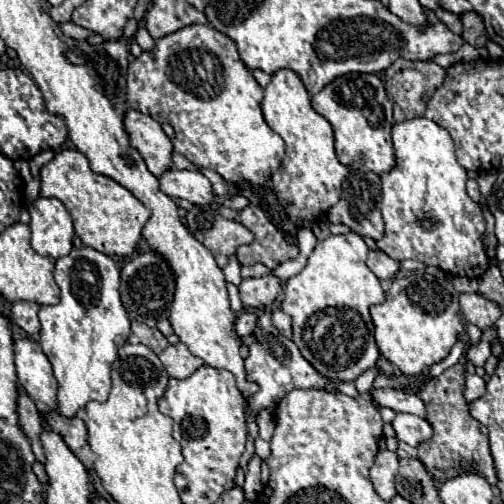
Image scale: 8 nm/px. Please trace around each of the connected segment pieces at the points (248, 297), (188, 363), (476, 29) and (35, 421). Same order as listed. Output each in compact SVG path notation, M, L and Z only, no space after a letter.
M271 273L259 279L245 279L237 285L239 297L247 309L267 309L279 295L281 283Z
M175 343L175 345L167 345L161 353L159 353L161 363L165 365L169 377L175 379L185 379L189 377L195 369L199 369L201 365L205 365L199 357L191 355L191 351L183 345L183 343Z
M475 11L463 13L461 21L463 21L463 39L465 39L465 43L471 43L475 47L483 47L489 41L479 13L475 13Z
M21 395L17 399L19 403L19 425L25 431L25 435L31 439L33 445L33 453L37 457L37 461L41 465L45 465L45 453L43 453L43 445L39 441L39 435L43 433L43 423L41 423L41 415L37 405L31 401L29 395Z

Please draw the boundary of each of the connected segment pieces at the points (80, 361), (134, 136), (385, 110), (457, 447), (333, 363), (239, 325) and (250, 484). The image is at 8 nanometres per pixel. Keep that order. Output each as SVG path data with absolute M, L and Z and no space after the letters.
M73 247L69 255L55 261L53 275L61 295L57 305L39 309L41 347L59 381L57 413L73 417L89 401L107 401L117 339L127 339L131 329L119 299L119 267L109 255L91 247Z
M129 111L125 117L125 129L129 133L131 145L141 153L147 169L155 177L161 177L167 169L171 169L173 143L153 117L147 117L139 111Z
M349 73L331 81L323 91L311 97L313 109L323 115L335 131L335 149L343 165L373 171L377 175L395 167L395 151L391 143L393 105L385 93L383 81L371 73Z
M453 365L425 385L419 393L427 407L427 421L433 427L433 437L417 447L419 461L439 483L453 479L463 473L477 473L485 477L491 485L497 485L497 473L493 457L489 451L489 437L485 427L469 415L469 405L463 399L465 391L465 369L463 365Z
M349 231L343 235L331 235L325 241L317 241L315 249L307 259L305 269L299 275L291 277L283 287L285 299L281 309L293 319L293 341L297 343L301 355L321 375L335 381L355 381L365 369L371 369L379 359L369 307L375 303L383 303L385 291L381 287L381 281L365 265L367 253L369 253L369 247L357 233Z
M245 313L245 315L241 315L241 317L237 319L237 323L235 323L237 335L239 335L239 337L251 335L251 333L255 331L255 323L257 323L257 315L255 315L255 313Z
M253 457L247 465L247 473L245 473L245 483L243 483L243 491L245 491L245 501L255 501L257 495L263 491L263 483L261 483L261 459Z

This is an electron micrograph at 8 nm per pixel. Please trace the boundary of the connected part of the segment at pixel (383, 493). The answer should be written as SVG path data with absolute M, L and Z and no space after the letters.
M383 449L377 453L375 463L369 471L369 477L371 477L371 483L377 491L377 495L385 501L391 501L397 495L397 491L395 491L397 469L399 469L397 453L391 453L389 449Z

